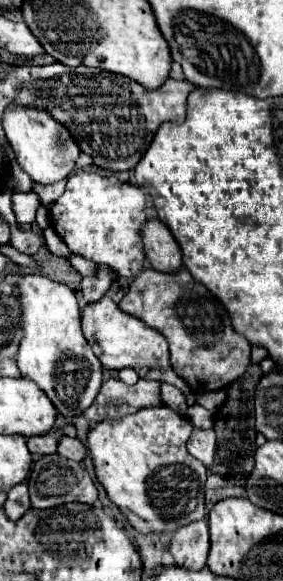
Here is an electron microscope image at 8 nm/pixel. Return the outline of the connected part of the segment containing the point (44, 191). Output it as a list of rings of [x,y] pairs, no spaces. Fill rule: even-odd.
[[[65,179],[63,181],[57,181],[57,183],[51,183],[51,185],[33,185],[33,191],[41,197],[41,203],[43,203],[43,207],[49,207],[51,205],[51,201],[57,201],[61,195],[63,195],[63,191],[65,191]]]

